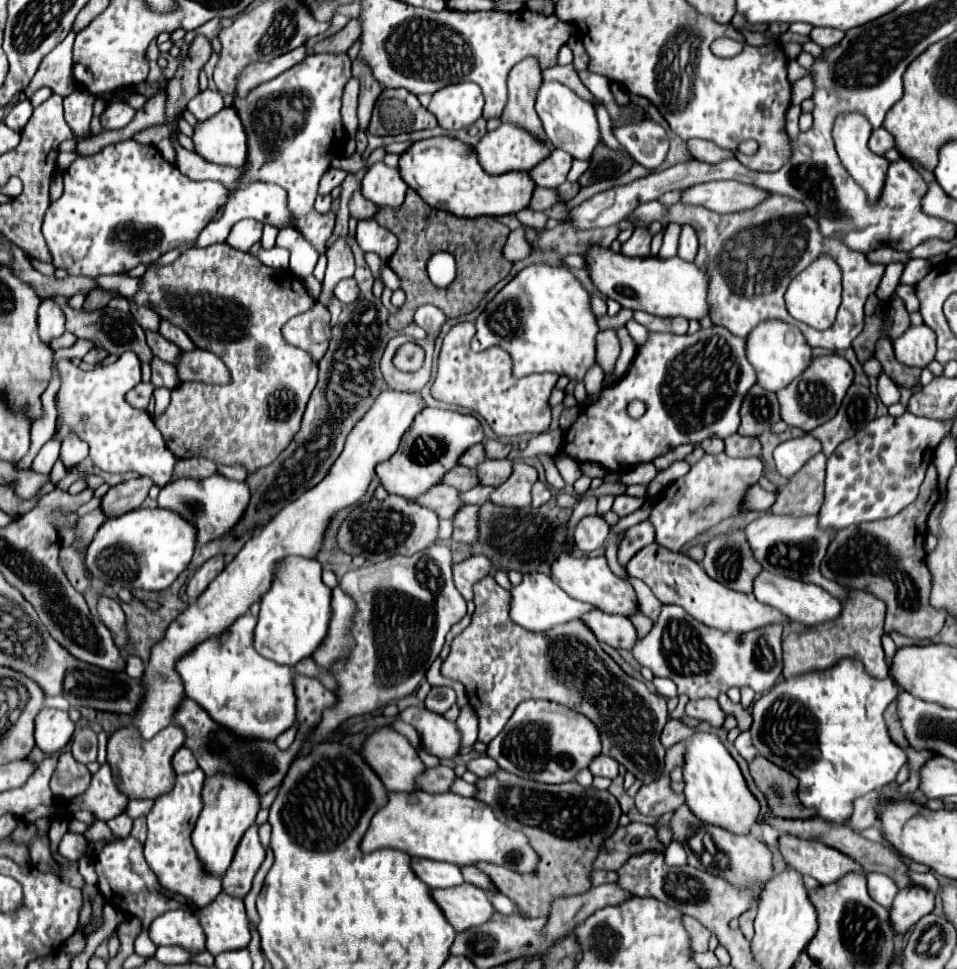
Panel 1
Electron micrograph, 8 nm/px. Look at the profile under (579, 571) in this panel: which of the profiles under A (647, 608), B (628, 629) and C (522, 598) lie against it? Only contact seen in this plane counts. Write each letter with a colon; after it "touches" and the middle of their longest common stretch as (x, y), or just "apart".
A: touches (635, 594)
B: touches (610, 613)
C: touches (570, 595)

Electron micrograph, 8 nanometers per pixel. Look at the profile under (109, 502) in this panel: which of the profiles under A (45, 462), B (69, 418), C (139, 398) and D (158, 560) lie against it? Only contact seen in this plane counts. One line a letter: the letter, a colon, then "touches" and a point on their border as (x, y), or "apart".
A: apart
B: touches (145, 476)
C: apart
D: touches (123, 513)

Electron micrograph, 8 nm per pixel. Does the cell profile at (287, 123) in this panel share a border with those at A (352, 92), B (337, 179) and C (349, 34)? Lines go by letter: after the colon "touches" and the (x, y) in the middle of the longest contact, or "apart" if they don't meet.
A: touches (340, 108)
B: touches (320, 180)
C: touches (329, 53)

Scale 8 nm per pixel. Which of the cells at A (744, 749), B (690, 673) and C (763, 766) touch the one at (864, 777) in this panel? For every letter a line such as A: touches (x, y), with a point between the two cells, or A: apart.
A: touches (753, 743)
B: touches (768, 690)
C: touches (792, 775)

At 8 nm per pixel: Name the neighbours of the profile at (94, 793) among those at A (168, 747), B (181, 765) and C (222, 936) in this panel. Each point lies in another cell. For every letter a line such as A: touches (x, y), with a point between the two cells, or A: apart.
A: touches (115, 780)
B: apart
C: apart

